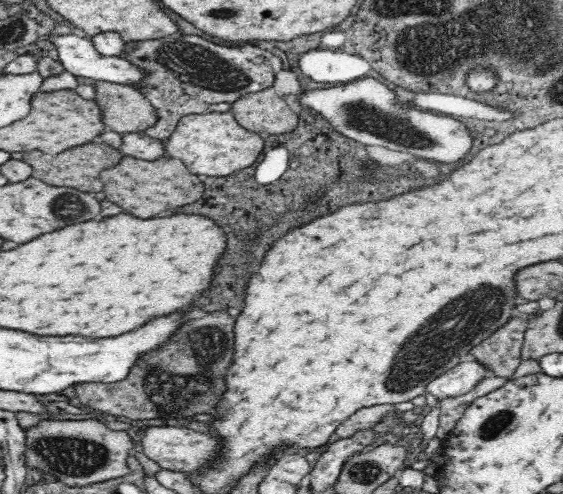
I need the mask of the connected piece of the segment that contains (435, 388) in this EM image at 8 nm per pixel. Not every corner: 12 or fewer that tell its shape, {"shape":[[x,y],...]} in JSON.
{"shape":[[459,363],[425,387],[440,401],[468,393],[484,365]]}

